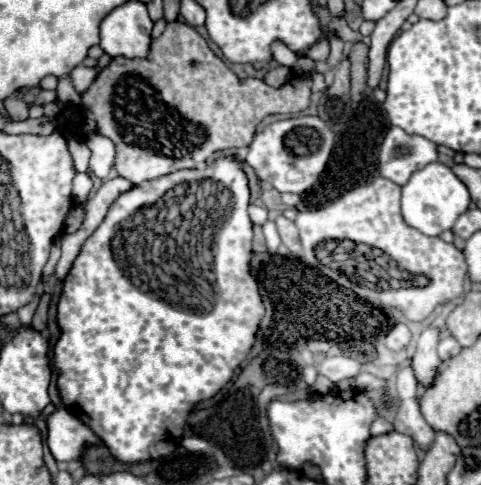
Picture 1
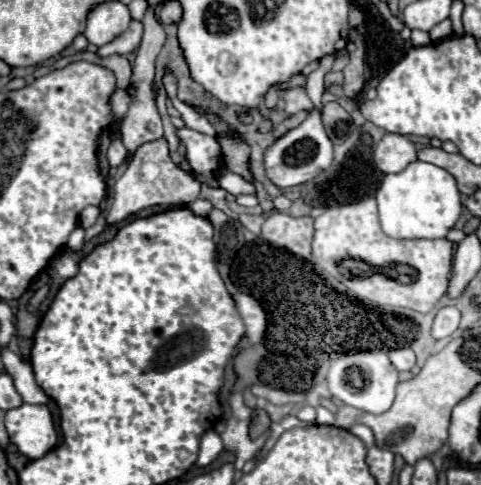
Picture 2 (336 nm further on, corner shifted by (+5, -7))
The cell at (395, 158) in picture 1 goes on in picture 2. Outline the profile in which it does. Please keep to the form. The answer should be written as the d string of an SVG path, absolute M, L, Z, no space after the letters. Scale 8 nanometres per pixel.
M385 133L385 137L377 143L373 151L373 161L383 173L399 173L415 159L415 145L407 137L395 133Z

